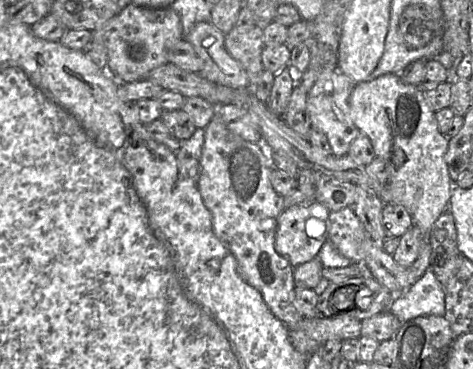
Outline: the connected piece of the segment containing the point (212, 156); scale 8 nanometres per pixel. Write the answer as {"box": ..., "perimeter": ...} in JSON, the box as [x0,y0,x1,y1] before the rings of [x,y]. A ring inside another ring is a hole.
{"box":[197,114,304,331],"perimeter":[[[215,114],[215,116],[212,118],[208,126],[205,128],[205,142],[203,145],[202,156],[199,159],[200,174],[197,180],[197,186],[205,206],[211,212],[213,231],[215,235],[224,243],[224,245],[235,256],[238,264],[238,270],[242,275],[242,277],[244,278],[244,280],[246,280],[250,285],[252,285],[255,289],[259,291],[270,311],[274,314],[274,316],[277,319],[279,319],[285,325],[288,331],[300,330],[301,321],[304,317],[302,317],[299,314],[299,312],[294,306],[294,295],[296,293],[295,292],[296,287],[294,284],[294,277],[293,277],[294,267],[290,264],[290,262],[286,258],[279,255],[274,249],[278,217],[285,208],[283,206],[283,197],[273,189],[270,181],[270,173],[273,169],[272,153],[273,153],[272,148],[265,142],[264,139],[261,139],[257,143],[244,140],[240,136],[231,132],[224,123],[224,121],[222,120],[222,118],[217,114]]]}

